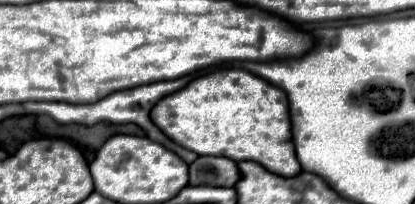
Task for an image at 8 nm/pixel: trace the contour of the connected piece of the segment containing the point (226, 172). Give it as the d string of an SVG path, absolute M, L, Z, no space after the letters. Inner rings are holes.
M199 157L189 165L189 185L215 185L233 187L241 173L229 157Z

